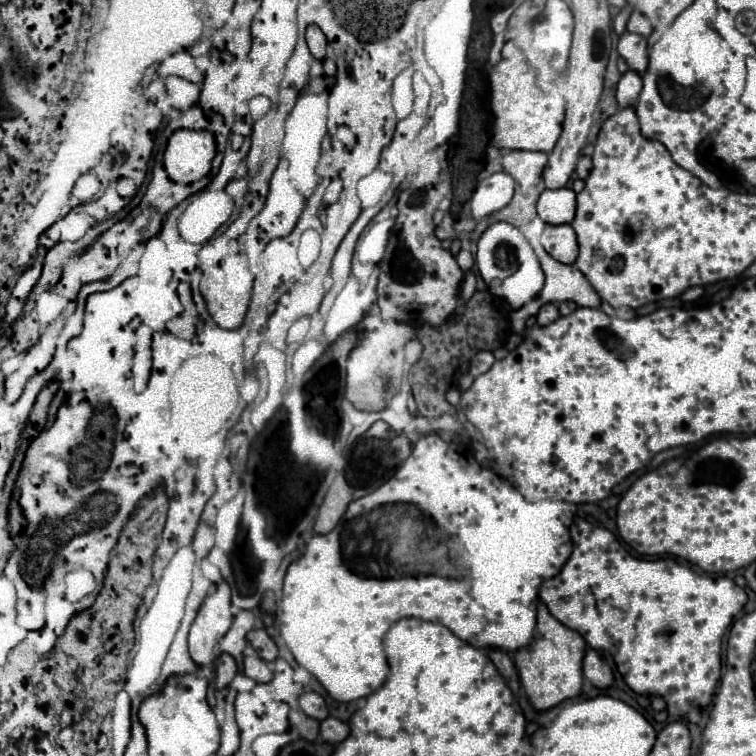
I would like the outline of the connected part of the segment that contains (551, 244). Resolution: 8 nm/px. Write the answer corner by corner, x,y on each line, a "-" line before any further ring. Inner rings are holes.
545,224
545,230
541,234
541,246
561,264
573,264
577,258
577,238
575,230
569,224

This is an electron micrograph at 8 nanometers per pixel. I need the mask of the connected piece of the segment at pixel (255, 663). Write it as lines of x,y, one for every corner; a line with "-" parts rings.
245,658
245,674
255,682
269,682
273,678
271,668
261,658

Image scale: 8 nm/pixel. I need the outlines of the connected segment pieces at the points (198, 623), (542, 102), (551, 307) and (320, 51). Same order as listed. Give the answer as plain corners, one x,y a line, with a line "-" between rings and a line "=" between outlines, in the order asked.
221,582
203,600
189,632
189,654
199,668
213,666
217,644
227,634
231,622
231,590
=
507,42
505,44
505,48
503,48
503,52
501,52
501,62
490,70
487,73
487,81
489,86
489,102
488,108
489,112
492,114
492,117
495,117
495,122
493,122
493,132
495,132
495,144
499,146
499,148
511,148
511,150
541,150
541,152
551,152
553,148
555,148
555,144
557,144
557,138
561,136
561,124
563,124
563,118
565,118
565,98
561,96
561,92
559,92
559,88
553,88
551,92
545,92
541,86
539,86
539,70
535,68
535,66
531,66
527,60
525,60
525,56
523,56
523,52
513,44
513,42
=
545,304
539,312
537,312
537,324
539,326
547,326
551,322
555,322
559,318
559,312
557,312
557,306
555,304
=
309,26
307,28
305,39
313,56
317,56
317,58
326,57
328,40
325,34
321,34
321,30
317,26

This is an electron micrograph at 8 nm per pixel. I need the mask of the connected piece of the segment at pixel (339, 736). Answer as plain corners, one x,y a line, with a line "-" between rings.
325,718
321,722
321,738
325,742
339,744
339,742
343,742
349,736
349,732
351,732
349,724
345,724
345,722
337,720
337,718

